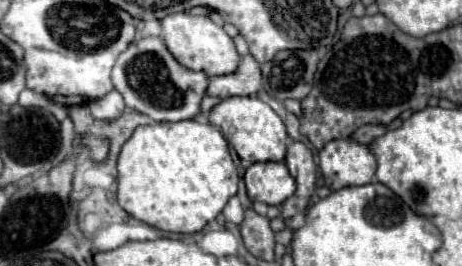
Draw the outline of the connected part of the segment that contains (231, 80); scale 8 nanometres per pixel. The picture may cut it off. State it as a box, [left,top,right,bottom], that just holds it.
[205,55,261,97]

